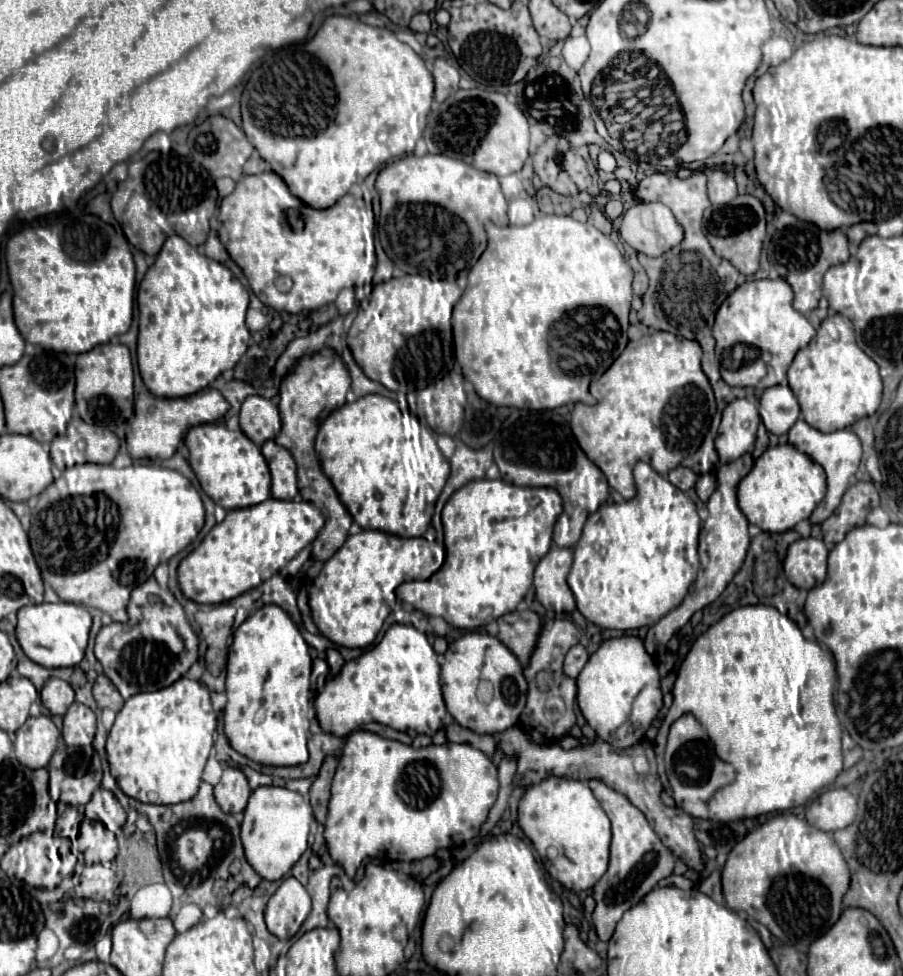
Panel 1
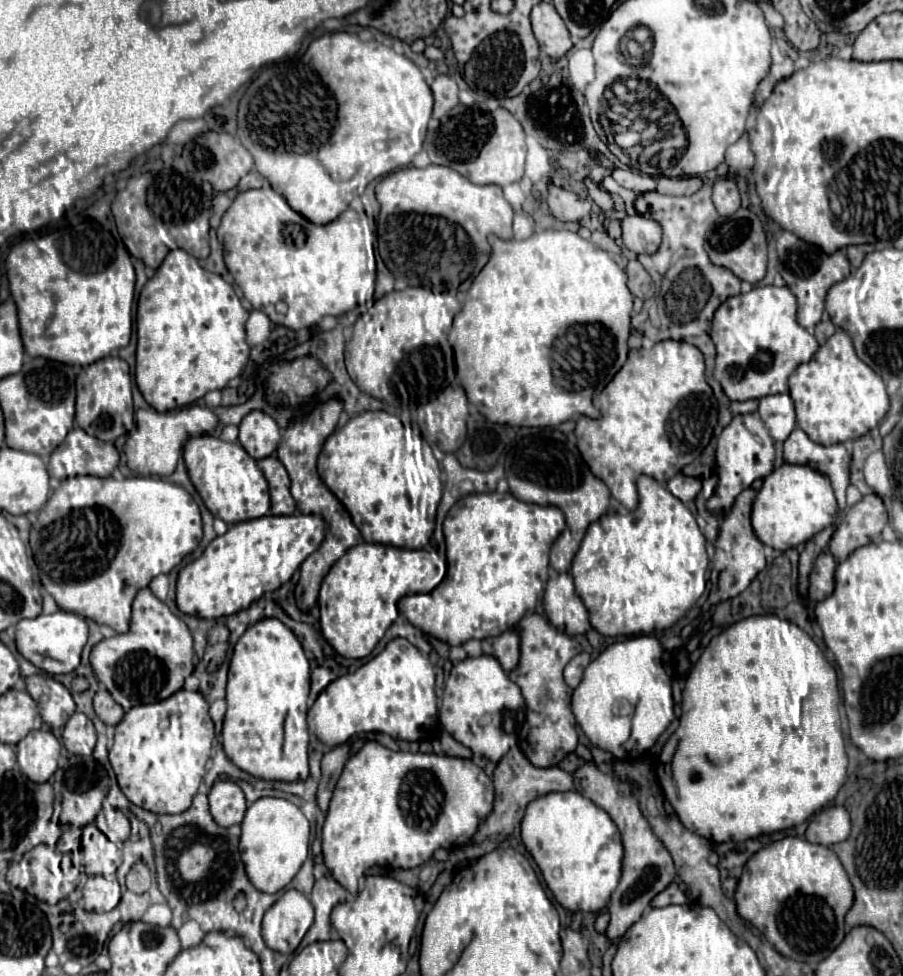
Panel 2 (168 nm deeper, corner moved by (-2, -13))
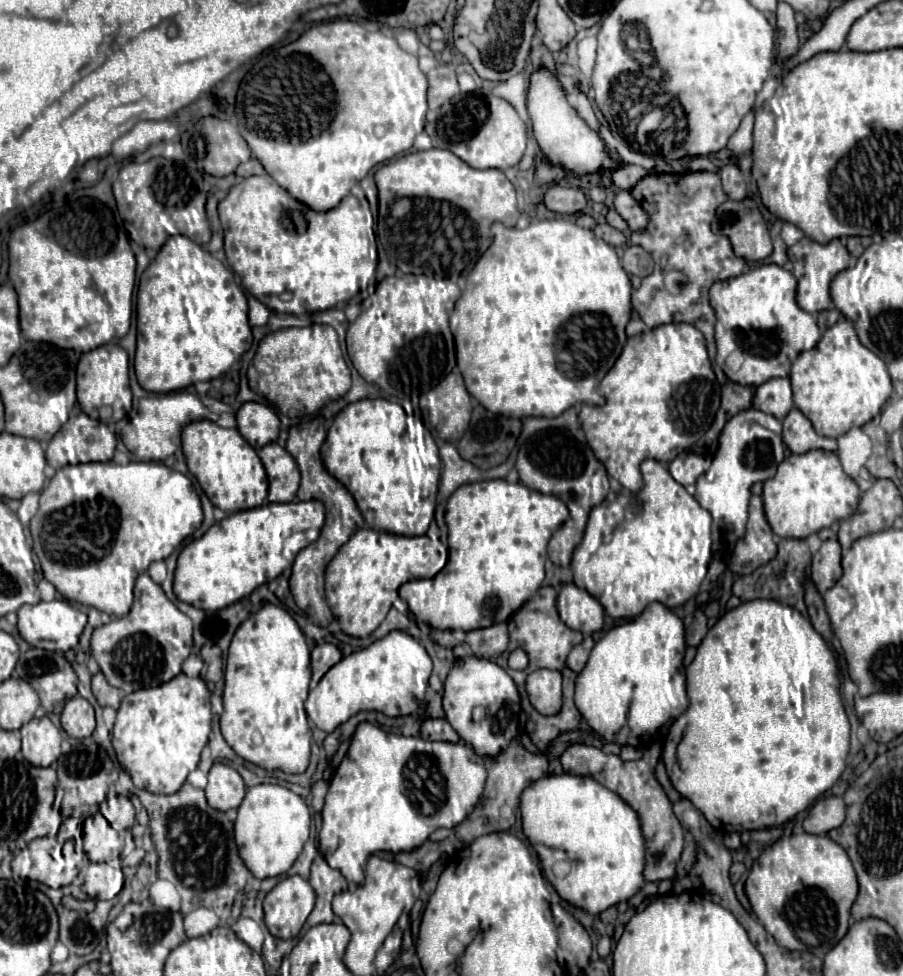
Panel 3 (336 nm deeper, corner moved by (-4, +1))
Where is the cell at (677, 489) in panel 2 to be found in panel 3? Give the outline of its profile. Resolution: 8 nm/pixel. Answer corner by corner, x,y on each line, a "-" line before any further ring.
684,452
670,462
668,470
672,478
682,486
694,486
698,476
702,476
710,468
711,463
711,459
706,456

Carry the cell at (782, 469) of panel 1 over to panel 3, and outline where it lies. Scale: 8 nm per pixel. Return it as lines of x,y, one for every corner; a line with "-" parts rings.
810,450
806,454
790,454
778,468
774,478
768,478
764,482
764,514
766,520
772,528
774,534
784,536
784,538
806,538
812,532
818,532
822,528
830,528
832,522
848,518
858,504
858,486
854,480
850,480
842,466
840,460
834,452
824,452
824,450

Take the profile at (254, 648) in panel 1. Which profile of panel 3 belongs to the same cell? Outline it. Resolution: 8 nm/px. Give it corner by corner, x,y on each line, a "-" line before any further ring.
266,604
236,630
226,660
224,712
220,728
234,752
266,770
300,774
308,768
312,732
304,700
311,680
310,648
296,620
280,606

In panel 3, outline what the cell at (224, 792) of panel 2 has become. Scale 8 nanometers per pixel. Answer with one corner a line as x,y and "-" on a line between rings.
220,762
210,768
206,798
208,804
212,804
212,808
220,812
238,808
240,802
244,800
244,794
246,794
246,784
234,768

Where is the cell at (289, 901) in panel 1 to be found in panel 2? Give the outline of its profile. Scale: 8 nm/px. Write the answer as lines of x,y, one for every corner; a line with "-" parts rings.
286,890
264,914
262,936
268,948
292,954
314,922
314,908
298,890

